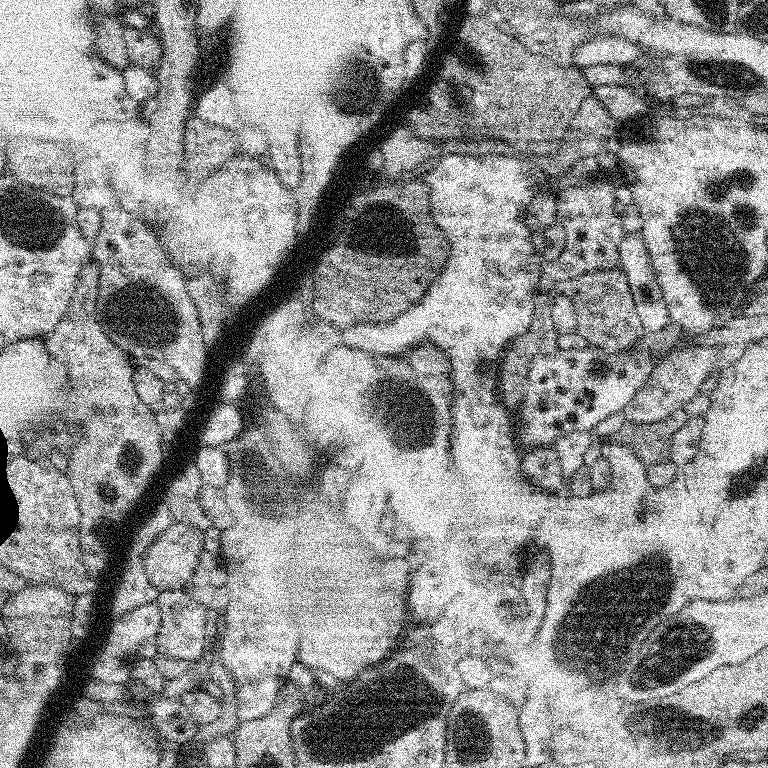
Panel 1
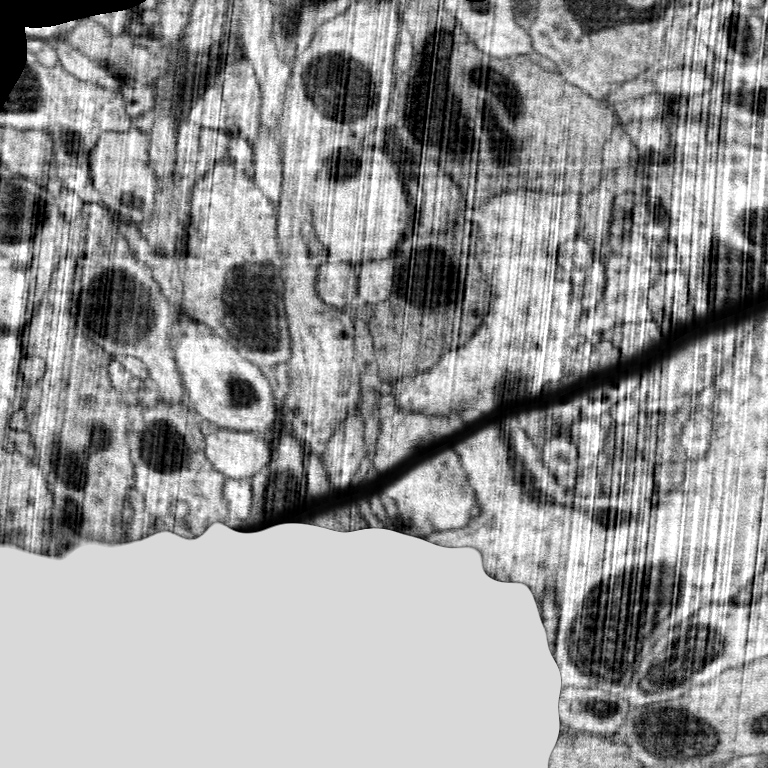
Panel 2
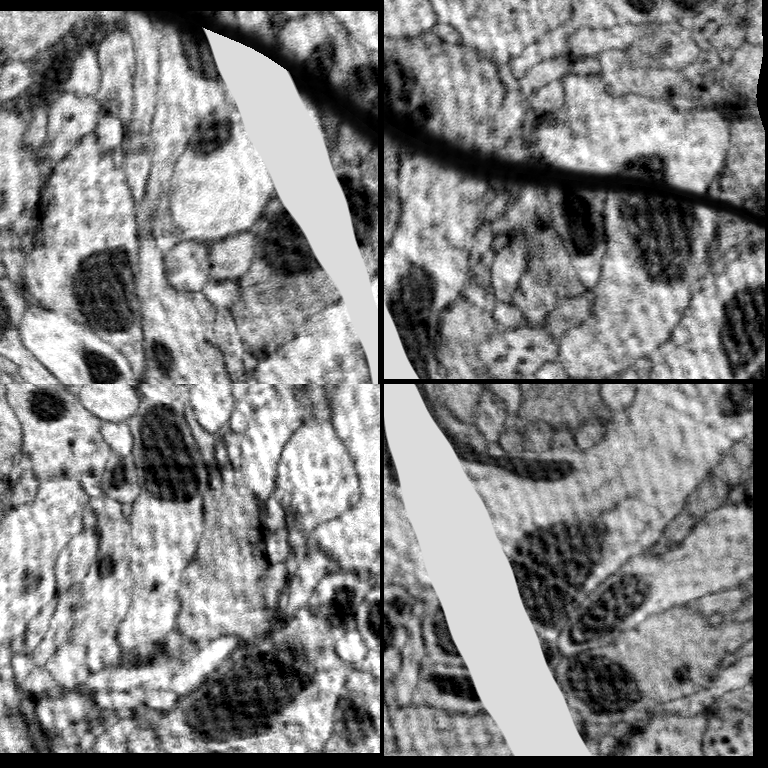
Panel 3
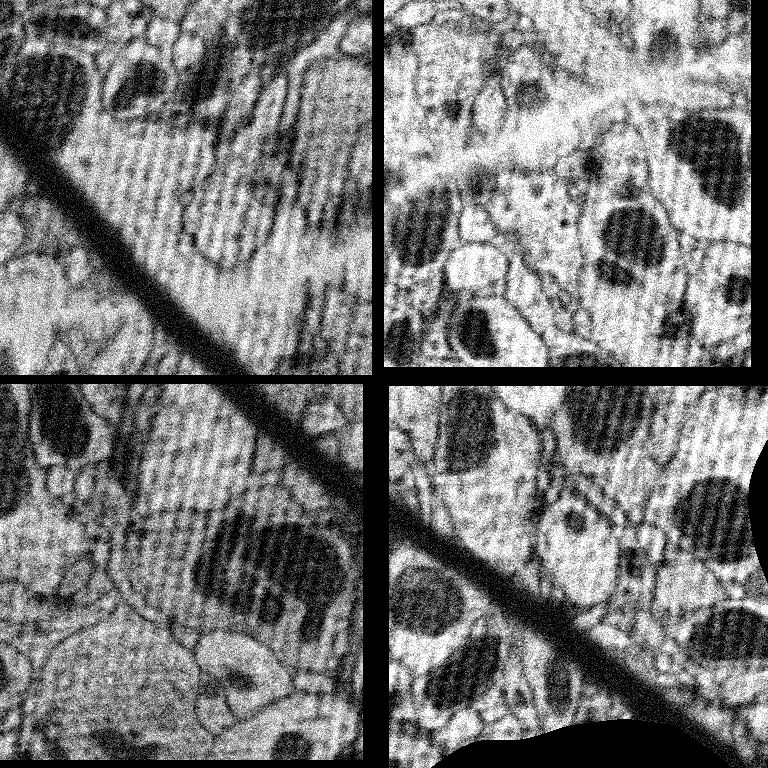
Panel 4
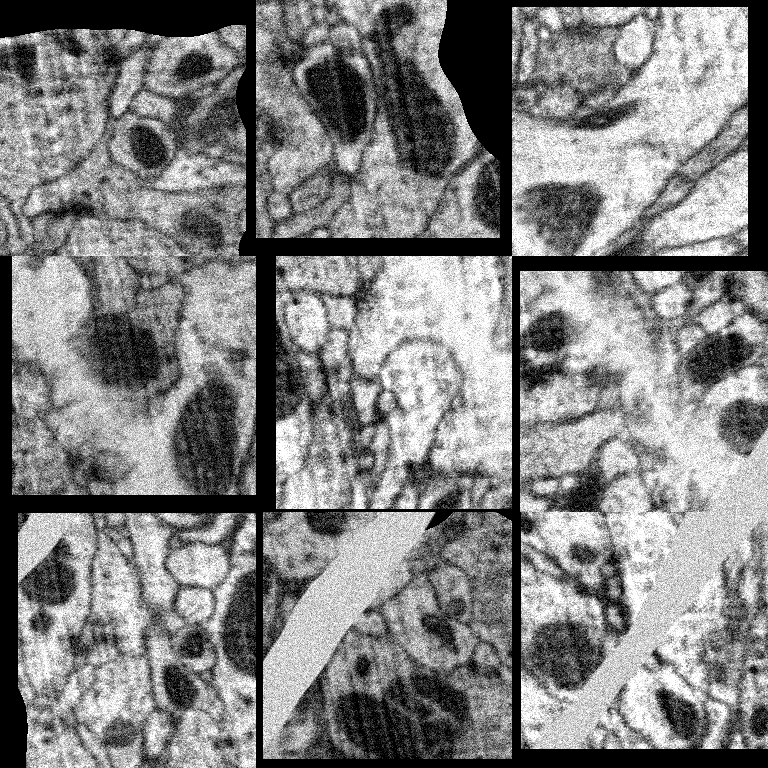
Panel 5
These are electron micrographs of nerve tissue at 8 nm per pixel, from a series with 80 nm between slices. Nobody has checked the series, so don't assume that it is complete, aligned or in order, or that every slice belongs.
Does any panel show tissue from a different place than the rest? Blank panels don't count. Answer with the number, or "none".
none

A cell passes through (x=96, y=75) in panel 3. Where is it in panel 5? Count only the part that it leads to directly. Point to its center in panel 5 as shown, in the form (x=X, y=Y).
(x=616, y=459)

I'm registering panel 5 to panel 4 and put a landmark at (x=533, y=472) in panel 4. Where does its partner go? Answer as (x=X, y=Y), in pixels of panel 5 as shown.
(x=625, y=595)

